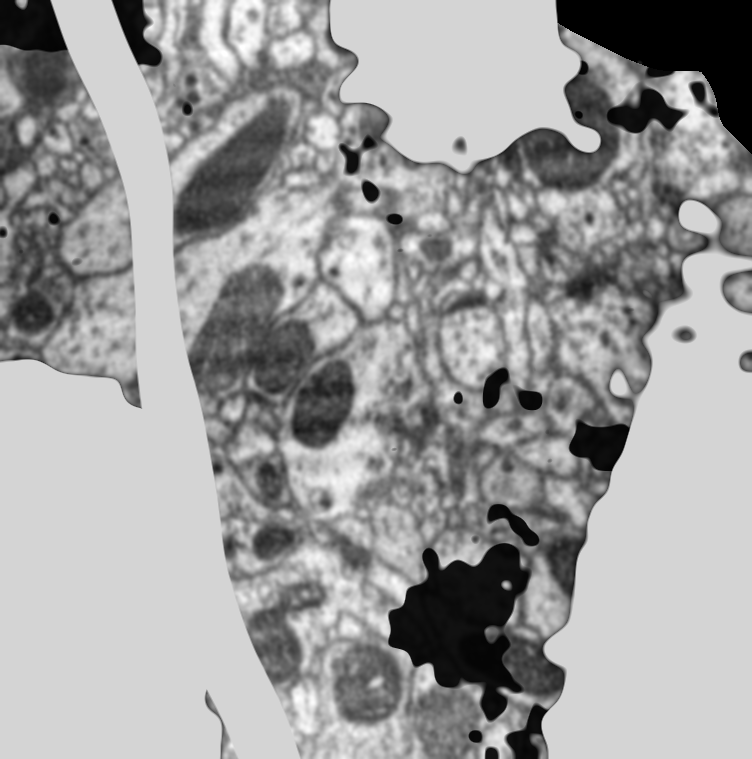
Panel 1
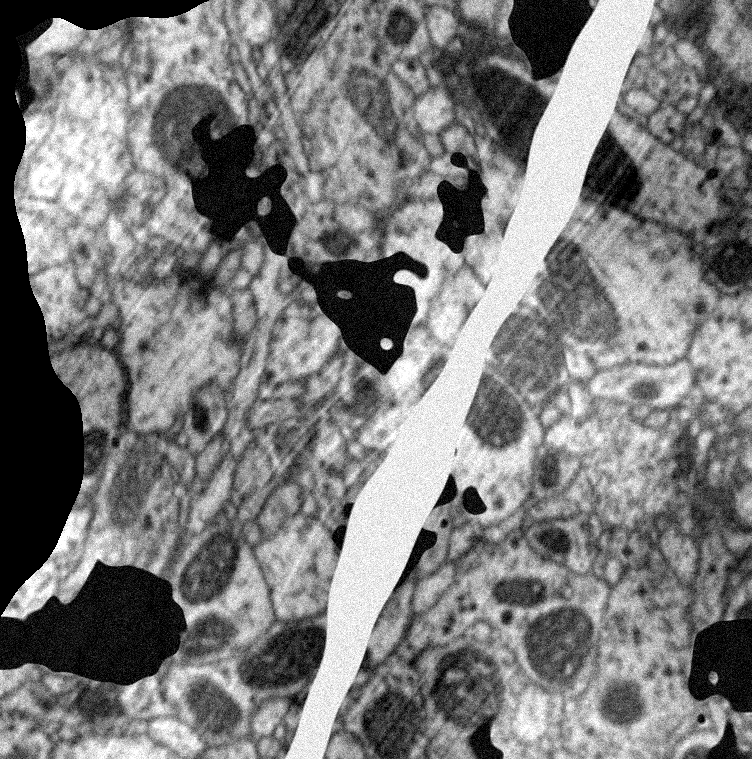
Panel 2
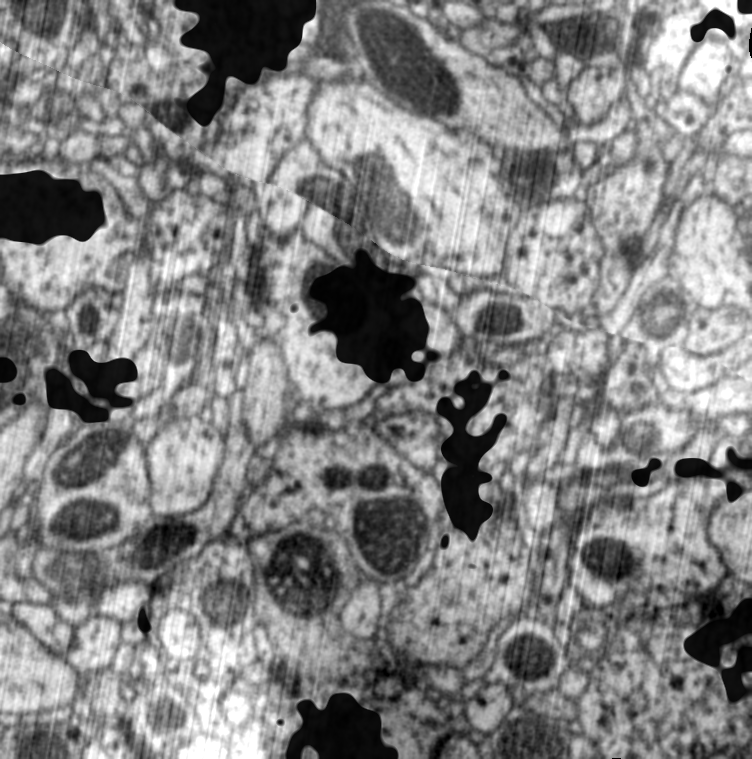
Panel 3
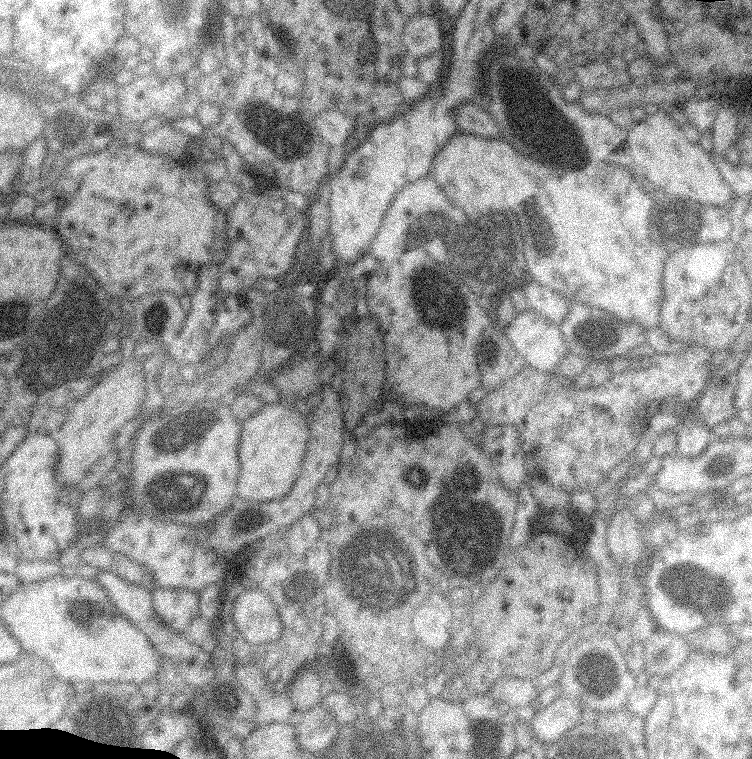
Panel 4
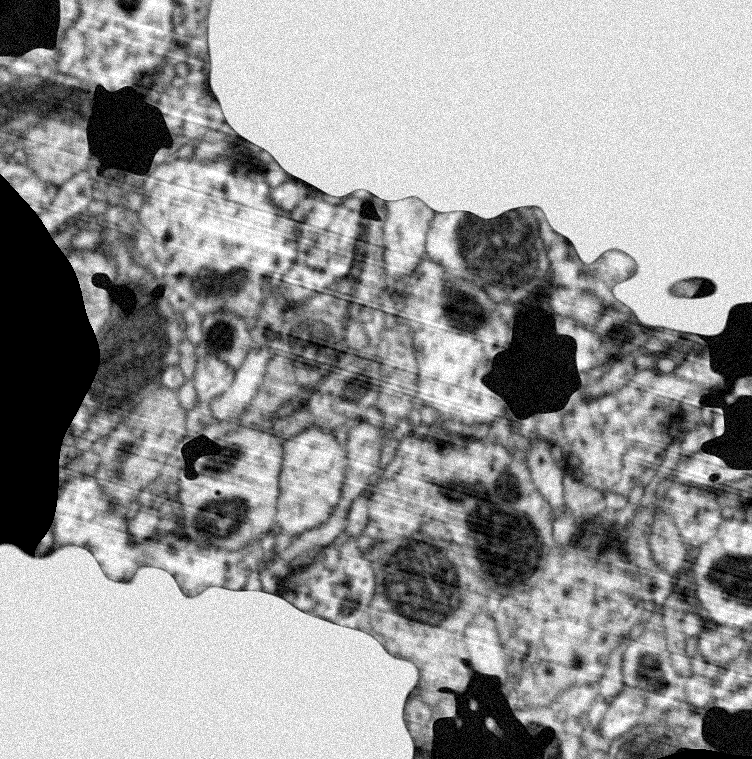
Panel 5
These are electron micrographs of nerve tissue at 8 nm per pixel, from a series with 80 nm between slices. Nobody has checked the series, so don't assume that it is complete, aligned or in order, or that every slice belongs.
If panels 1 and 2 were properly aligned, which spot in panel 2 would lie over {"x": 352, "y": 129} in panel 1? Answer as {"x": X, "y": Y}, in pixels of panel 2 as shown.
{"x": 403, "y": 112}

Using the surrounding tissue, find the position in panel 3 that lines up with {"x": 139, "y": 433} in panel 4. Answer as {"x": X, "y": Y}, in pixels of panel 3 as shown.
{"x": 52, "y": 463}

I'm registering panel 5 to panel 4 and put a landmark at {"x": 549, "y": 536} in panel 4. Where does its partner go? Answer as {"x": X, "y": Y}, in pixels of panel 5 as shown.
{"x": 590, "y": 537}

